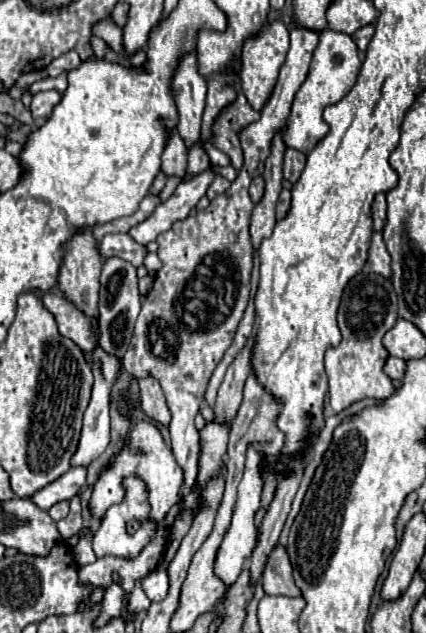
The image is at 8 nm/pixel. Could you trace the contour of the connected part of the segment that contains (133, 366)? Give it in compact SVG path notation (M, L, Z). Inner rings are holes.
M290 27L290 51L288 51L286 63L280 69L280 77L278 77L278 83L274 87L274 93L268 99L268 103L264 105L260 119L250 123L240 133L240 143L242 143L242 149L244 149L244 167L238 171L236 181L230 185L228 191L224 191L222 195L214 197L206 209L196 211L194 215L188 215L186 219L174 223L168 231L164 231L156 239L156 243L160 245L158 247L158 257L162 259L162 269L156 273L152 291L144 297L142 311L138 315L130 347L128 347L128 351L124 355L124 367L136 379L146 377L146 375L156 377L160 381L162 389L164 389L164 395L166 395L166 401L168 401L168 409L172 413L172 419L170 419L170 425L168 425L170 441L172 441L172 453L176 457L176 463L184 471L182 491L178 493L178 503L168 511L166 519L158 523L154 539L150 539L150 543L146 547L142 547L138 557L134 557L134 559L118 559L118 557L112 557L112 555L104 555L102 559L96 559L90 565L80 565L78 567L78 581L82 585L90 585L92 589L102 589L102 591L106 591L106 587L110 587L110 583L114 583L114 573L116 573L118 575L118 583L122 583L122 591L126 591L126 603L130 599L134 583L138 579L144 579L146 575L150 575L158 567L158 563L162 559L162 553L164 553L164 547L166 547L166 543L170 539L172 527L180 519L184 497L192 491L192 485L196 483L200 441L198 441L198 429L194 427L194 415L198 413L198 409L200 409L200 405L204 401L204 391L206 391L208 379L210 379L214 367L220 363L224 351L230 347L234 331L236 331L236 325L242 319L242 313L244 313L244 309L248 305L252 255L254 255L254 247L250 243L250 231L248 231L254 203L252 203L252 199L248 195L248 185L256 175L262 175L264 159L270 153L270 141L272 141L274 133L280 127L284 127L286 121L288 121L292 99L294 99L296 91L304 83L304 79L308 75L310 59L314 55L314 47L318 45L318 37L320 35L314 35L314 31L302 31L302 27Z

